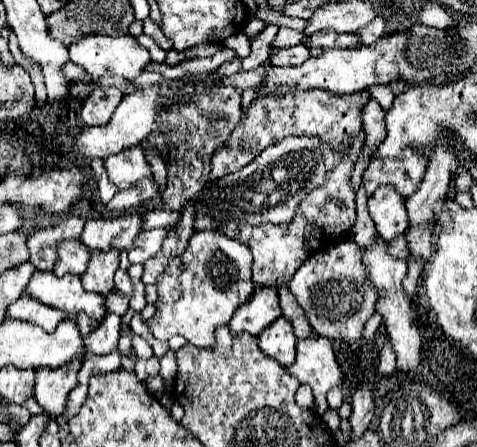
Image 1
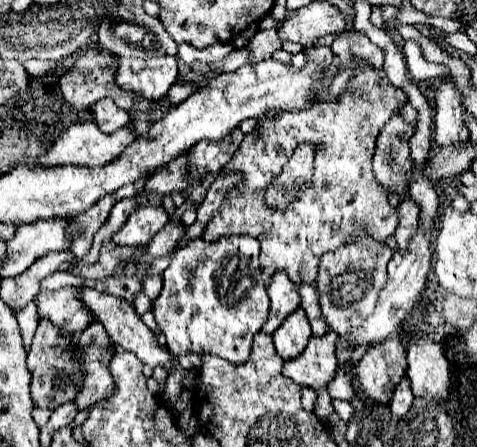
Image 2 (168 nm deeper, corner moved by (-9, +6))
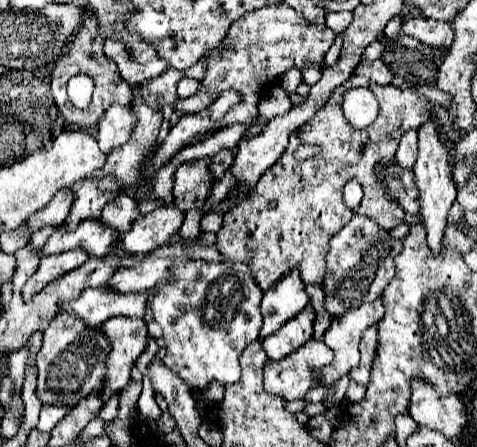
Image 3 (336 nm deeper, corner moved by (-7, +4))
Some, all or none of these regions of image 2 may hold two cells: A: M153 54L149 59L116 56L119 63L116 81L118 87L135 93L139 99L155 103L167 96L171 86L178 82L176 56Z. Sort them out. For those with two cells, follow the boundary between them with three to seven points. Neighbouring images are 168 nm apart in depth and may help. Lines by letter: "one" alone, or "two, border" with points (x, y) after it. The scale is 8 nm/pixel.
A: one

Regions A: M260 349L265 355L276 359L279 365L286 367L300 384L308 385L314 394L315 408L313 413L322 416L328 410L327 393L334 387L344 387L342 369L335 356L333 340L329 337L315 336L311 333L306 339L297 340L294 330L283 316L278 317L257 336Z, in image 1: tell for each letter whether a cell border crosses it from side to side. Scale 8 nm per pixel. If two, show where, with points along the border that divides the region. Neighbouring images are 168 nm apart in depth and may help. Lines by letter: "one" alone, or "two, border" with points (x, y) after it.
A: two, border (297, 340), (294, 360), (286, 367)

